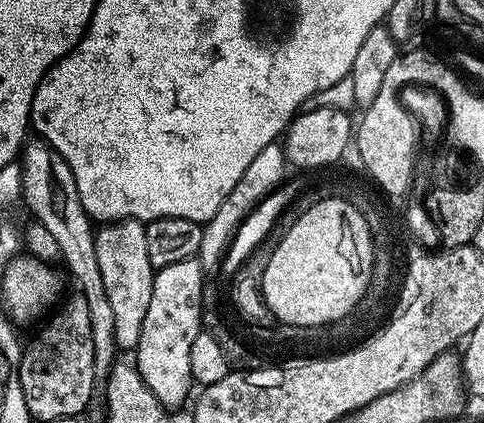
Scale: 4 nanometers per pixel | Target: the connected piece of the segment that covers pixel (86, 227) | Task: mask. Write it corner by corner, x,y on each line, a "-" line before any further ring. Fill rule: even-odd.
31,139
24,144
21,150
21,164
19,165
19,170
21,171
21,183
23,184
23,192
21,194
22,204
27,204
27,209
33,216
35,216
32,218
34,218
37,224
41,227
45,227
45,231
49,231
49,235
53,235
53,240
57,242
57,247
59,248
59,257
61,258
61,261
64,261
64,263
67,264
68,270
66,269
66,272
69,274
69,277
69,272
71,272
71,277
75,280
74,288
83,294
85,303
89,303
89,327
93,331
93,371
95,372
96,382
106,382
107,376
111,373
111,368
114,367
117,360
117,346
115,344
115,336
113,335
113,311
110,308
109,295
105,295
105,283
101,283
101,267
97,263
97,251
95,250
96,230
93,228
91,216
88,215
85,211
85,207
81,203
81,195
77,191
77,179
73,179
73,171
69,171
69,163
65,163
65,159
61,159
61,155
51,144
49,144
49,142
47,142
46,139
39,139
39,141

